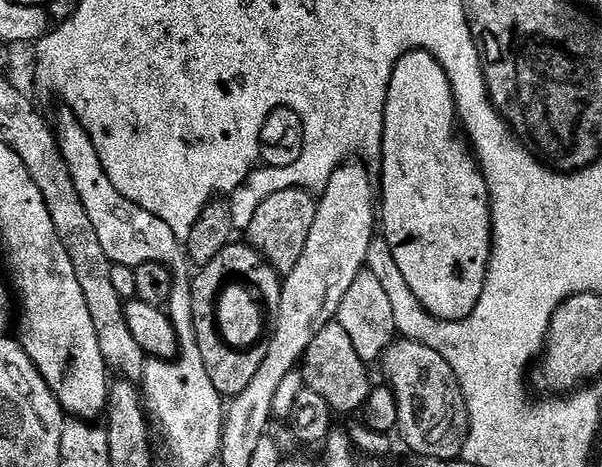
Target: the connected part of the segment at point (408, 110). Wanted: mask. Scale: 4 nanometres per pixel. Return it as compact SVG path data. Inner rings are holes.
M413 49L406 53L394 66L392 78L388 84L388 102L384 104L384 143L382 146L382 158L384 157L384 209L382 205L382 229L384 225L384 237L392 248L392 261L396 264L398 272L404 276L407 292L412 293L420 300L421 305L434 317L441 319L459 319L467 317L475 309L478 299L484 290L484 281L488 278L488 260L492 258L492 227L494 213L490 208L488 196L488 183L484 180L484 174L469 146L462 140L458 132L458 114L456 103L453 100L453 89L448 81L448 75L444 67L436 59L424 52L423 49Z

